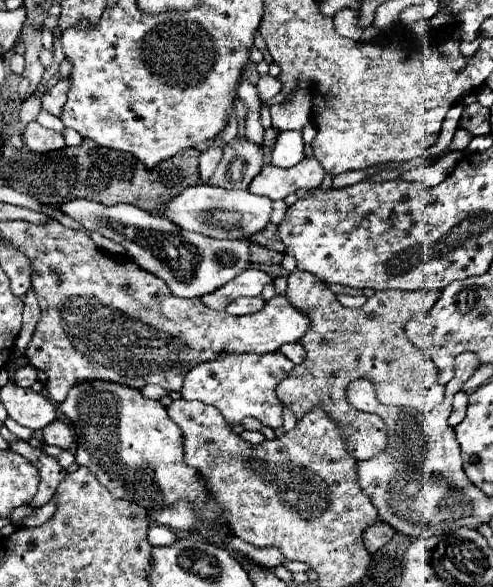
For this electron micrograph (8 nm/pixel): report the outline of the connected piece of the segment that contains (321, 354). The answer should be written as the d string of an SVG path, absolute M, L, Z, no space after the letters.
M295 269L289 275L285 299L309 317L309 329L299 341L307 351L307 357L277 385L279 401L283 401L283 405L289 407L297 419L301 419L313 407L325 409L325 413L337 421L341 435L347 439L347 451L351 457L369 459L371 455L381 453L387 447L383 421L375 415L353 409L347 403L345 389L355 379L389 379L391 385L399 383L401 387L425 383L415 379L431 379L429 407L439 405L445 389L437 379L439 371L431 357L423 357L423 353L405 335L407 321L429 311L439 295L439 291L377 291L363 307L347 309L313 273Z

